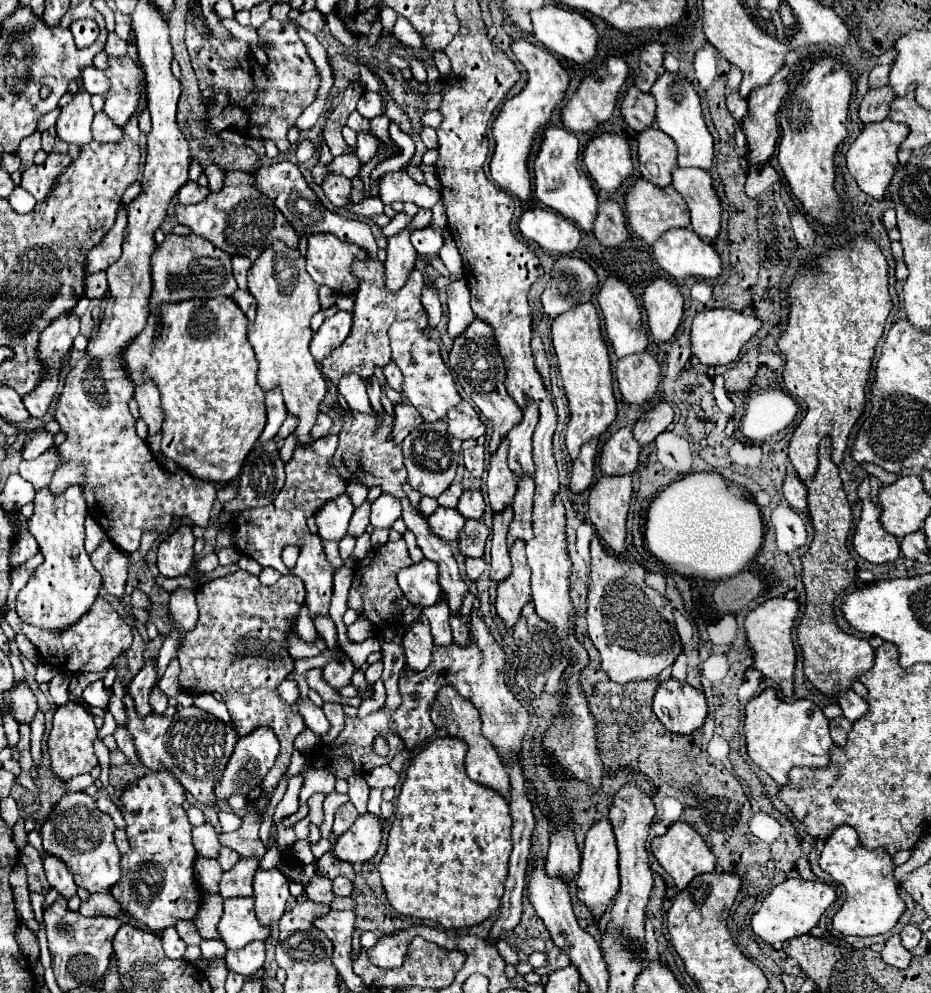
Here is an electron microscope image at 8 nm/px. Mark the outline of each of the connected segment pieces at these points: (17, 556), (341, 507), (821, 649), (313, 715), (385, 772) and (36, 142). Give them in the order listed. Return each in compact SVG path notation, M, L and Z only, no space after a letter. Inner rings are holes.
M25 532L23 538L19 538L15 542L15 548L11 550L11 568L23 564L25 560L29 560L31 556L35 556L37 552L39 552L39 546L37 546L35 538L29 532Z
M341 494L321 506L315 514L315 522L319 528L319 536L323 540L341 540L347 532L347 524L353 514L353 504L347 494Z
M829 438L819 442L819 468L809 480L807 488L807 504L809 516L813 524L813 542L809 550L803 554L803 586L807 594L807 606L797 626L797 644L803 652L803 670L807 680L821 690L823 694L835 694L839 690L849 690L851 680L873 666L873 648L867 640L859 636L845 634L833 620L833 600L839 592L843 592L849 584L857 580L857 564L847 550L847 536L853 524L853 514L849 502L843 492L843 484L839 478L839 468L831 460L831 444Z
M299 698L297 704L299 704L299 714L301 714L303 720L305 720L305 726L311 728L315 734L323 736L323 734L329 730L329 722L327 722L323 710L317 708L309 698L303 698L303 700Z
M379 766L379 768L373 768L367 776L367 786L369 788L395 788L397 782L399 782L399 774L391 770L391 766Z
M33 132L23 139L18 148L18 156L23 162L32 162L35 154L41 149L41 133Z

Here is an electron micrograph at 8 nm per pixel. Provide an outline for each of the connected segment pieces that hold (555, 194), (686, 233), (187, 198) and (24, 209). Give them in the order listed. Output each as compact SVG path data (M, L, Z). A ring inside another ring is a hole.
M547 126L539 144L539 152L533 162L533 174L535 174L535 196L555 212L563 214L571 222L575 222L581 230L591 232L593 220L597 216L599 200L591 188L589 178L581 170L579 162L579 142L573 136L573 132L565 128Z
M689 228L663 232L653 244L653 254L659 266L673 278L715 278L721 272L721 260L713 244L699 240Z
M191 180L177 192L181 204L197 204L197 202L205 200L207 194L209 194L209 188L203 188L203 186L199 186L197 182L191 182Z
M17 190L13 192L13 196L9 198L11 206L19 212L19 214L27 214L33 210L37 204L35 198L31 198L25 190Z

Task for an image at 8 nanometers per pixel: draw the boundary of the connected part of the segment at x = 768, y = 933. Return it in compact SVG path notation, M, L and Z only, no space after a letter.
M787 878L785 882L777 884L771 894L763 900L761 908L751 916L751 928L755 936L759 936L763 942L775 946L783 944L789 938L807 934L821 918L827 906L831 906L835 900L835 890L821 882L809 882L801 878Z

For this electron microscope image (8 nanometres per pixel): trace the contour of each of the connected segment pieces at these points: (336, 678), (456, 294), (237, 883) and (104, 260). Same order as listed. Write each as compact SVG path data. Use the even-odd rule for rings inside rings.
M349 658L343 660L331 660L323 666L323 678L335 688L343 688L347 684L351 684L351 674L353 674L353 664Z
M455 280L447 288L447 334L451 340L461 336L467 326L475 320L475 314L471 312L469 306L469 288L465 280Z
M239 858L239 862L229 872L223 872L219 894L223 898L251 896L251 876L255 876L255 868L259 868L259 862L259 858Z
M123 204L117 212L117 220L115 226L111 228L113 232L107 234L107 240L103 240L103 244L95 246L89 256L87 256L87 272L101 272L107 270L119 256L121 256L121 244L123 244L123 232L127 226L127 206Z

